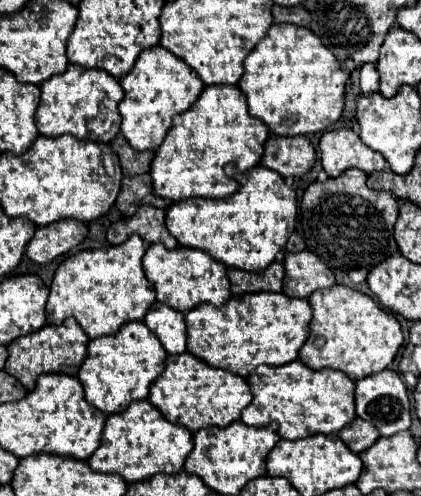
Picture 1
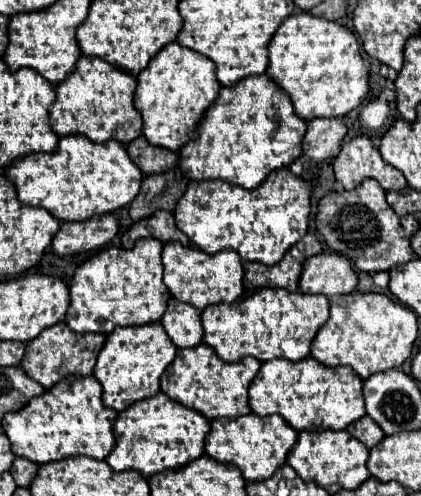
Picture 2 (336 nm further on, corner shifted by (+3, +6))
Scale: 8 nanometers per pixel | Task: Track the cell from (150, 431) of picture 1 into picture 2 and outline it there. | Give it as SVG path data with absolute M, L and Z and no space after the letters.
M164 392L144 398L134 406L118 414L114 424L116 446L106 458L116 472L136 470L146 478L162 470L180 470L186 462L192 462L204 454L204 440L210 432L210 420L198 410L192 410L180 402L174 402Z

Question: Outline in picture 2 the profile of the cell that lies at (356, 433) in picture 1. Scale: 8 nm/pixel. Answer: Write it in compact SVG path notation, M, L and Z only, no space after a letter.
M364 416L356 422L352 422L348 428L346 428L356 440L360 440L362 444L366 444L368 448L374 448L382 438L384 438L384 432L382 428L370 418L370 416Z

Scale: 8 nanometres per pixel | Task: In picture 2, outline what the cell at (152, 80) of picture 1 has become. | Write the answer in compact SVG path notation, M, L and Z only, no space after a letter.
M172 42L172 44L164 46L152 58L148 68L138 74L138 88L136 88L134 104L142 114L146 140L152 146L166 146L168 150L180 150L182 144L186 144L186 142L190 142L190 140L194 140L198 136L196 128L198 128L200 120L204 118L204 112L218 98L218 92L220 92L220 82L216 78L214 62L210 62L206 56L202 56L202 54L190 50L190 48L182 48L178 42Z

